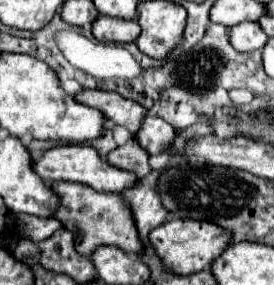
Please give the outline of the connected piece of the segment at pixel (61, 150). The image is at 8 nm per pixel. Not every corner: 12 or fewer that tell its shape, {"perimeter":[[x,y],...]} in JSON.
{"perimeter":[[62,144],[34,162],[46,182],[122,192],[140,178],[86,144]]}

